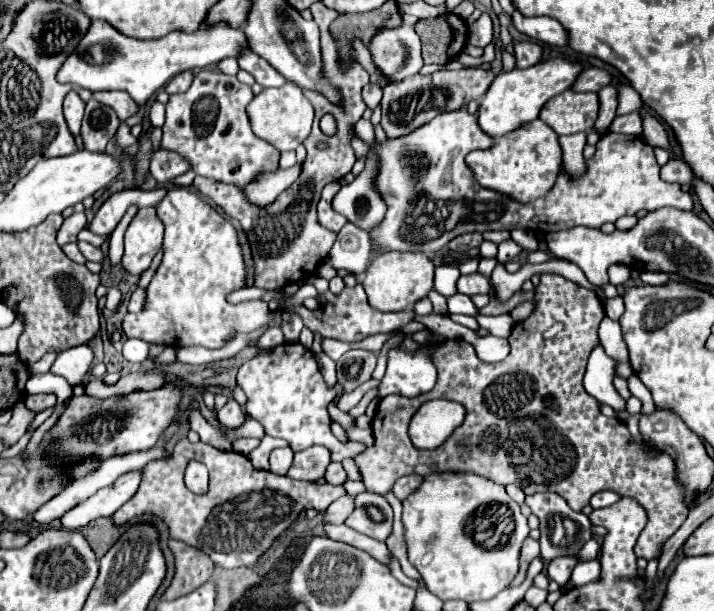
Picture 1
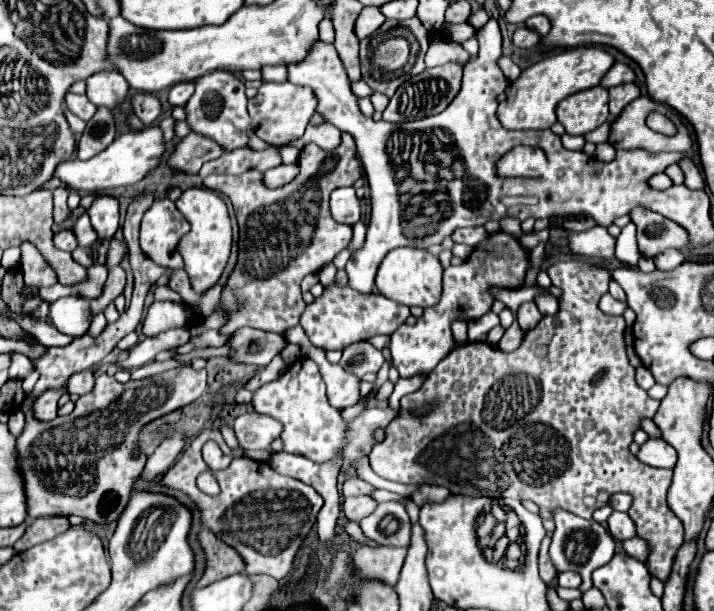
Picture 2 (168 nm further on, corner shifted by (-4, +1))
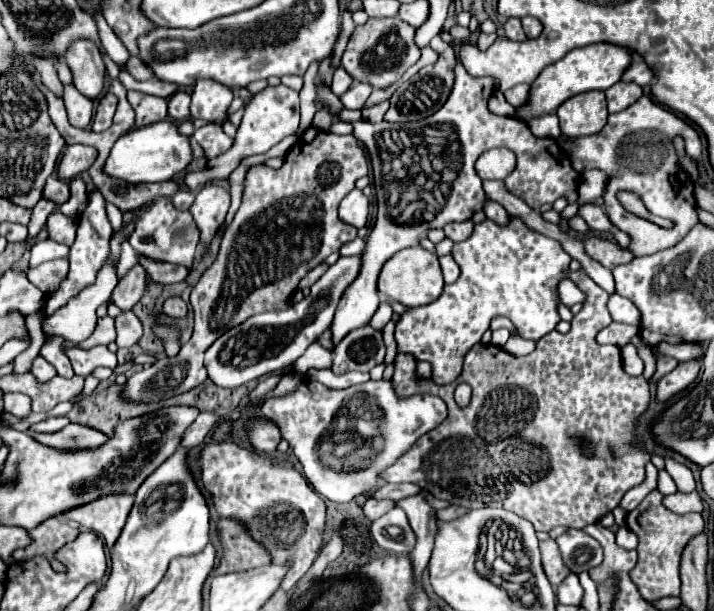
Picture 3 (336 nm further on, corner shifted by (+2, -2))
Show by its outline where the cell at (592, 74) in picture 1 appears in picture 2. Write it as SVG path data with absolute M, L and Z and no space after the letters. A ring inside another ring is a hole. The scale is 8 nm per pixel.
M614 63L610 67L610 71L600 79L600 85L610 89L610 87L616 87L616 85L622 85L622 83L628 83L628 81L634 81L634 71L624 65L624 63Z

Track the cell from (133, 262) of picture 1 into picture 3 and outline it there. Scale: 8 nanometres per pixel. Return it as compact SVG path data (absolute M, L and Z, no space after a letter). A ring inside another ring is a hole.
M164 196L152 198L146 206L142 206L142 210L138 210L138 220L134 232L130 234L132 248L144 258L158 262L174 262L188 268L192 266L198 240L200 240L200 230L194 224L192 214L184 210L176 210L172 198L164 198Z

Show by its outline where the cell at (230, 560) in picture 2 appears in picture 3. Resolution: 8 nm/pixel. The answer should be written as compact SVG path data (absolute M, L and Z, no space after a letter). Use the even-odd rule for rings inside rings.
M222 518L218 522L218 534L222 540L224 556L220 566L216 568L216 574L250 570L270 564L270 552L248 534L246 526L240 520Z

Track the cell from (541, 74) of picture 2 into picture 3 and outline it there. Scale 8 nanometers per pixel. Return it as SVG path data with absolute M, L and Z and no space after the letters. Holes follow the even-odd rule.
M602 42L602 44L588 44L582 48L574 48L562 60L546 66L540 72L540 76L532 84L528 104L518 108L516 114L522 120L530 120L534 116L554 112L562 102L566 102L568 98L572 98L576 94L582 94L588 90L606 90L606 88L614 86L616 82L620 82L622 74L630 66L630 62L632 62L632 50L618 46L618 44Z

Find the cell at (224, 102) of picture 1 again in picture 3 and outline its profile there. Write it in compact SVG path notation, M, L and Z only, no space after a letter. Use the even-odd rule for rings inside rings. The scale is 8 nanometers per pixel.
M202 78L192 88L192 118L202 118L208 122L224 122L226 110L232 102L234 94L228 86L214 82L210 78Z

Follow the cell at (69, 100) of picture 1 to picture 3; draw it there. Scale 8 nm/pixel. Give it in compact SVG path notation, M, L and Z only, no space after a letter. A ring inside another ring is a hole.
M64 86L62 92L62 100L64 106L68 110L68 120L72 126L76 128L88 128L92 122L92 114L94 114L94 106L92 100L86 98L84 94L80 94L74 86Z

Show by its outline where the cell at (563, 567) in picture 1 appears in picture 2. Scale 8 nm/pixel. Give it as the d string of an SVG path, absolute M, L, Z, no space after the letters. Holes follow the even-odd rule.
M564 571L558 575L558 585L560 587L578 587L580 585L580 575L576 571Z

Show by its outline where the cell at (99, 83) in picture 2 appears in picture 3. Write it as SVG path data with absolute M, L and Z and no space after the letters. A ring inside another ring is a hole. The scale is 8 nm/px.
M74 40L66 50L66 62L74 78L74 86L88 98L98 98L104 88L106 68L98 46L92 40Z

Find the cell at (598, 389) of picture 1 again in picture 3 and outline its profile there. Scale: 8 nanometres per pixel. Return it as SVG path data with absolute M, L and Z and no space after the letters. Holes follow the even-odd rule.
M666 458L666 472L672 476L672 480L676 482L680 492L688 494L688 492L692 492L696 488L694 476L692 476L688 466L684 466L684 464L680 464L680 462L672 460L672 458Z

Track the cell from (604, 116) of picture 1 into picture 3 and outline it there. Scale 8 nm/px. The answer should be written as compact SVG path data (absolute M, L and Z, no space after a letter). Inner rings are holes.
M618 82L614 86L610 86L606 90L606 98L608 98L608 110L610 114L620 112L624 108L628 108L634 100L638 100L642 96L642 88L634 82Z

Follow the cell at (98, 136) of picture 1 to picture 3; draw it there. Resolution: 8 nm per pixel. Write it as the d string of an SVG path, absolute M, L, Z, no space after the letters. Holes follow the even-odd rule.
M66 146L58 166L58 180L70 182L74 176L86 172L94 164L96 156L98 152L92 146Z

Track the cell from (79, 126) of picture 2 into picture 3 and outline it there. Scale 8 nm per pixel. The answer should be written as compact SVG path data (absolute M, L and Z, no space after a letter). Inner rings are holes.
M39 57L33 60L33 65L36 67L36 71L40 75L42 83L49 88L49 90L54 92L54 94L62 98L63 85L58 78L53 62Z

